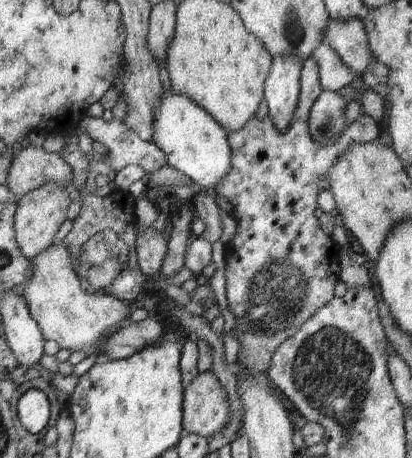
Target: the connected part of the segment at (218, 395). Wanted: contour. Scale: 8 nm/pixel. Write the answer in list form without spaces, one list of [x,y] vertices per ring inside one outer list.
[[[212,370],[198,372],[195,379],[186,388],[184,387],[182,404],[182,429],[184,433],[197,434],[206,438],[212,433],[217,433],[228,422],[230,414],[228,395]]]

